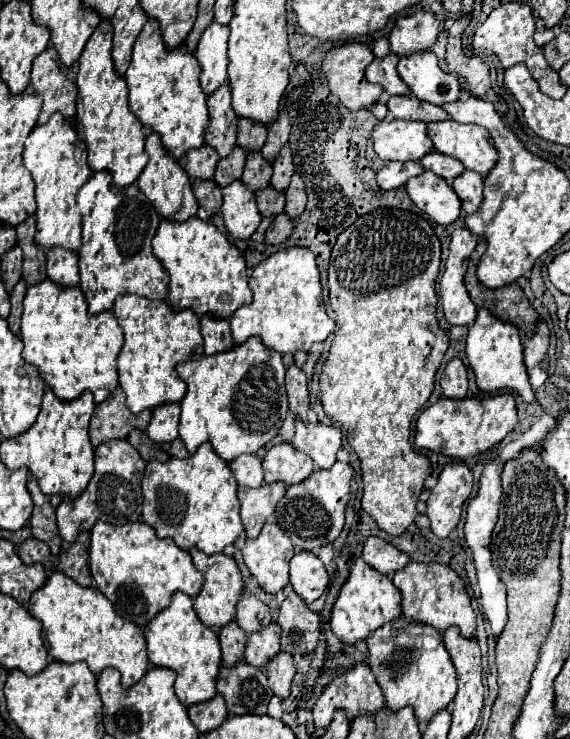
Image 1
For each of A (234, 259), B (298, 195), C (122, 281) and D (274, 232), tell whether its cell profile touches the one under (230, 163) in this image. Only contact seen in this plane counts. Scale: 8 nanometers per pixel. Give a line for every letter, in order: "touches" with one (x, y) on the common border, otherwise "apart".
A: apart
B: apart
C: apart
D: apart

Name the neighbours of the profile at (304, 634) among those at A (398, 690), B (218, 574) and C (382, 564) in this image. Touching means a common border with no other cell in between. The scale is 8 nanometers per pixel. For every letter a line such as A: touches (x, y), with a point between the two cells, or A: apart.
A: apart
B: apart
C: apart

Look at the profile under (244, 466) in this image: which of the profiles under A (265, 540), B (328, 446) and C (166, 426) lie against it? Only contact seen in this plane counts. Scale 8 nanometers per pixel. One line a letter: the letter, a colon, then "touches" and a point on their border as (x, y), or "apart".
A: apart
B: apart
C: apart

